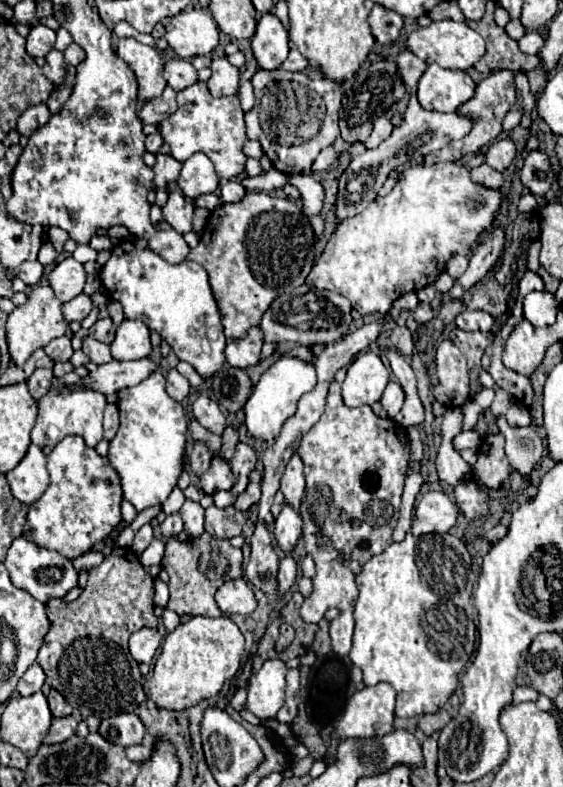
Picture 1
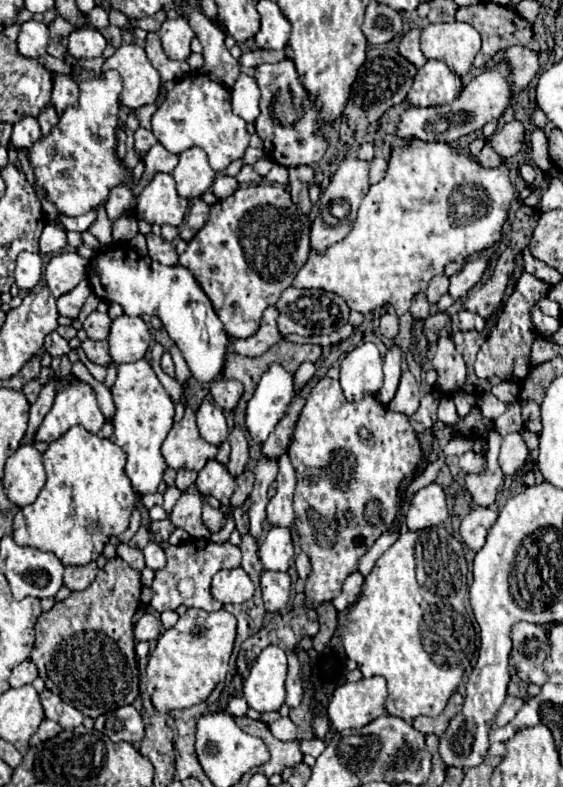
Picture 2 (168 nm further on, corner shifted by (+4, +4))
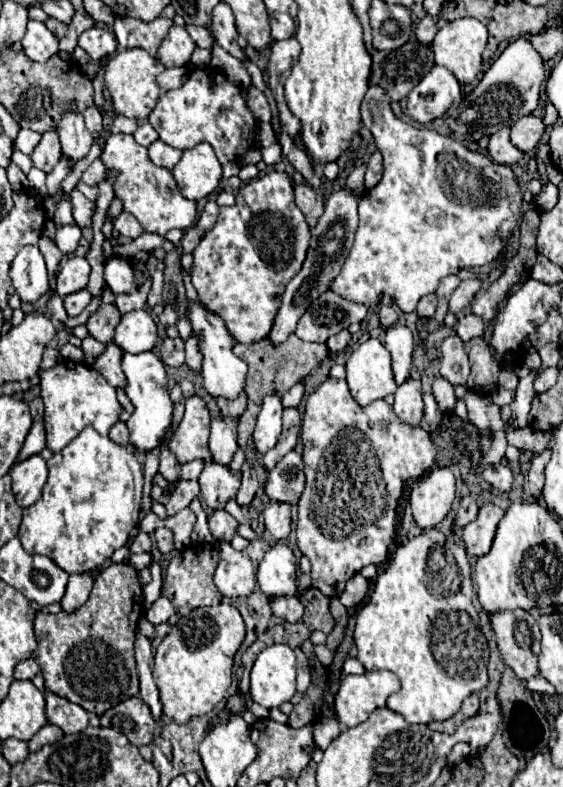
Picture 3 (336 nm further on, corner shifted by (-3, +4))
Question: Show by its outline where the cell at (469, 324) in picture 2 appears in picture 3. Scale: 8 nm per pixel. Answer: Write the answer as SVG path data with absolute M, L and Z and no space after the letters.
M471 312L467 314L461 314L459 316L459 322L455 326L455 332L457 336L463 340L463 342L469 342L471 338L477 338L477 336L483 336L483 320Z

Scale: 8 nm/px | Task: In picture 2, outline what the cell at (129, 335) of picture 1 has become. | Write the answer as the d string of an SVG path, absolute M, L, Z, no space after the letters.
M118 316L112 322L110 328L110 356L114 362L112 367L107 368L107 376L104 384L111 389L113 386L117 368L126 362L136 362L144 358L148 346L150 346L150 330L144 324L142 318L132 318L132 316Z

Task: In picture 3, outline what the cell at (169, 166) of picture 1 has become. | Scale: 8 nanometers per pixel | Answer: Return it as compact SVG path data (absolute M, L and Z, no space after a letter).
M155 140L149 146L149 158L155 166L163 166L167 170L173 170L173 166L179 162L179 156L181 156L181 150L173 148L161 140Z

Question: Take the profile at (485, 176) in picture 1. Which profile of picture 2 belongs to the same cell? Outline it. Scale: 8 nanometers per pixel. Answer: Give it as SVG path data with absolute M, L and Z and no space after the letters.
M486 142L486 146L482 148L482 152L476 158L478 158L478 164L484 166L484 168L496 168L496 166L502 164L502 158L490 148L488 142Z

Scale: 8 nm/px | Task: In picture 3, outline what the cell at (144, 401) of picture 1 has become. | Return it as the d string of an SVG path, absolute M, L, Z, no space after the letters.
M151 350L139 352L139 354L123 352L121 368L127 376L125 392L127 392L127 396L131 398L133 406L135 406L135 412L131 414L131 418L127 422L127 428L129 428L129 434L131 434L129 444L147 452L147 450L151 450L159 444L159 438L163 436L165 428L171 424L173 402L171 402L169 392L167 392L165 368L163 368L163 362Z

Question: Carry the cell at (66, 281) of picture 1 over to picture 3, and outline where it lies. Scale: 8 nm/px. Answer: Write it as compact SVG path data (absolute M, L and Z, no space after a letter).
M73 254L61 258L59 272L57 272L57 286L55 286L57 294L65 298L67 294L83 290L87 286L89 272L91 272L91 266L85 258L79 258Z

